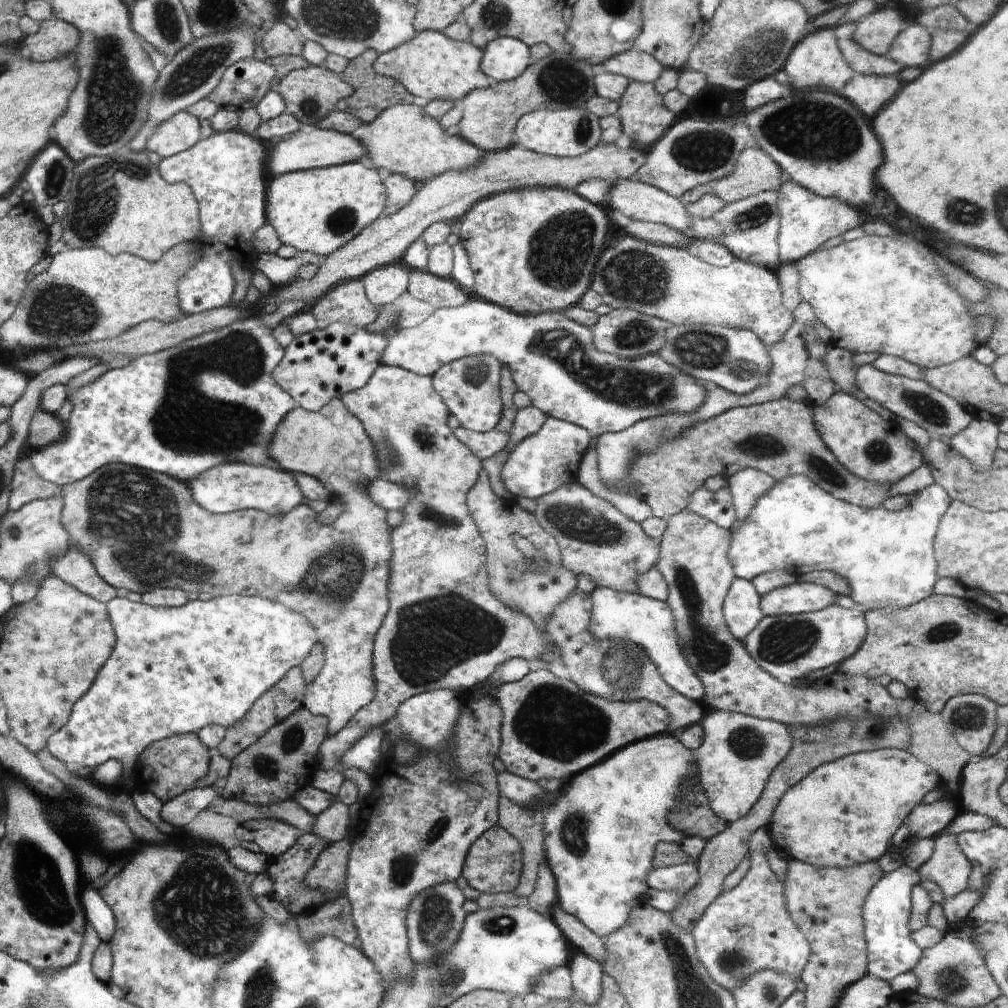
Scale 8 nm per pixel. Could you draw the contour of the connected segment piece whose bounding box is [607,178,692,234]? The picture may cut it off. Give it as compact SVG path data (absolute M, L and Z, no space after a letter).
M635 178L630 180L617 180L610 190L610 200L607 202L615 218L618 221L638 220L642 222L651 222L664 224L668 228L674 228L678 232L688 233L691 216L686 212L685 205L677 198L666 194L663 190L658 190L654 186L638 181Z

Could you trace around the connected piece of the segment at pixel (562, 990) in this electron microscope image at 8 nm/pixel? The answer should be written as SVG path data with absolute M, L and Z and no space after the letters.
M566 964L544 971L533 986L533 993L550 1000L572 1000L572 985L569 966Z

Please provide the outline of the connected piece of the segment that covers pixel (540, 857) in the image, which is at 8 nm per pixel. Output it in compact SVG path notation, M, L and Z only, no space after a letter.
M500 797L497 824L522 845L523 871L514 893L526 899L535 889L539 868L544 862L547 864L542 821L527 808Z

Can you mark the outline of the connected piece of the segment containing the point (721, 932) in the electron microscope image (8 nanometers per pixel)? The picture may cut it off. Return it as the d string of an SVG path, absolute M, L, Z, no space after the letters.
M760 827L756 832L753 832L749 840L748 857L751 860L751 867L748 872L734 888L721 892L719 897L704 911L702 918L691 932L700 962L706 967L712 980L730 992L736 986L741 985L742 979L755 975L755 972L764 969L774 969L790 975L791 979L798 980L804 965L810 958L810 943L788 912L785 884L780 882L769 865L767 853L770 849L776 850L773 848L774 846L775 842L772 840L768 827Z

